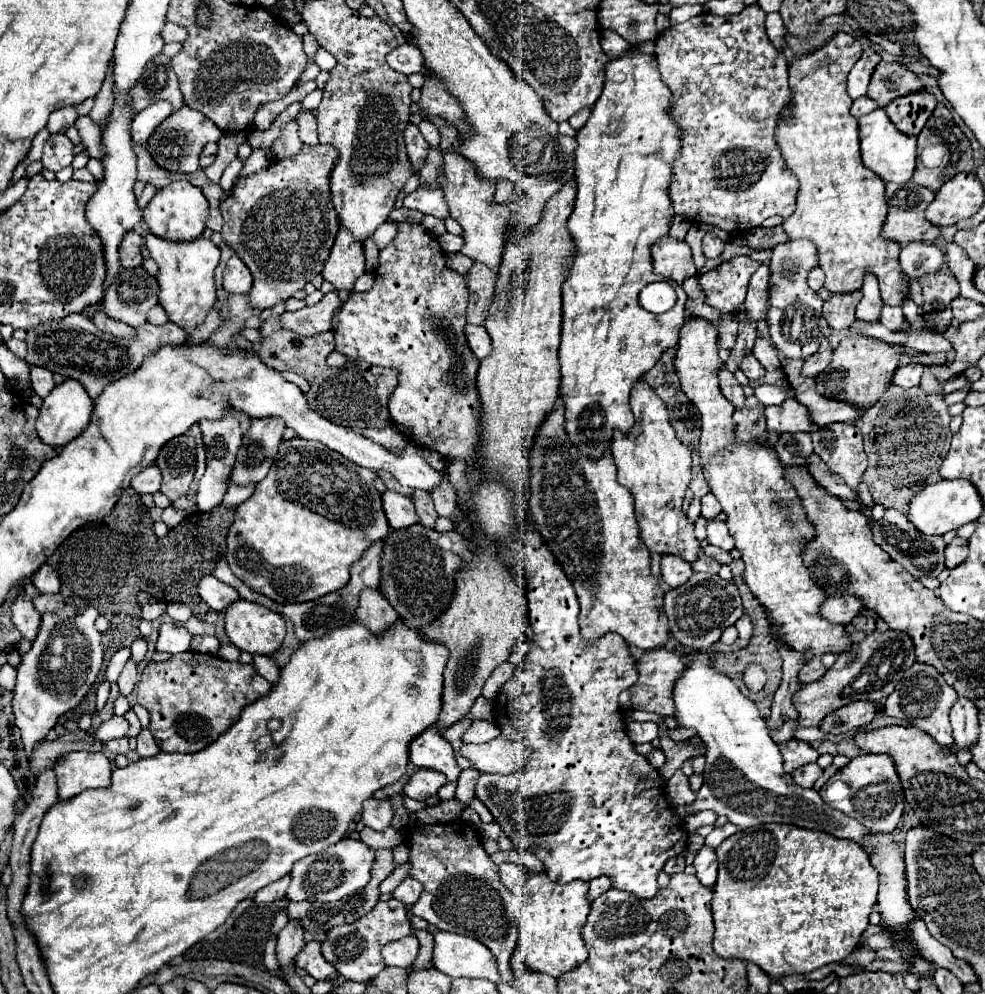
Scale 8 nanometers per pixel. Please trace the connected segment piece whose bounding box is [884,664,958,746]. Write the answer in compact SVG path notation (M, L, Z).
M914 664L908 670L908 678L900 680L896 684L896 690L884 702L884 712L888 716L906 720L908 724L928 732L938 744L952 746L954 738L952 738L952 726L950 726L950 720L948 720L948 714L950 714L950 708L952 708L956 696L958 694L944 682L944 678L932 666Z

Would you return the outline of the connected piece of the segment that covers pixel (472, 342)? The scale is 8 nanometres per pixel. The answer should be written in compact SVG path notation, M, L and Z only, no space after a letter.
M466 324L464 328L464 334L466 334L466 340L468 340L468 346L470 350L474 352L474 356L478 360L486 358L490 352L492 352L492 344L490 344L490 336L486 332L484 326L474 326L474 324Z

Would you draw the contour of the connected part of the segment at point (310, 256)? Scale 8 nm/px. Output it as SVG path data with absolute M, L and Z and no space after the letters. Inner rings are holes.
M304 146L292 160L270 164L252 176L240 178L232 194L220 204L224 218L222 238L232 246L232 250L242 258L254 276L254 286L250 292L252 308L264 310L276 306L282 300L288 300L296 290L304 288L314 276L322 272L338 232L338 214L330 198L330 172L336 162L338 152L334 146Z

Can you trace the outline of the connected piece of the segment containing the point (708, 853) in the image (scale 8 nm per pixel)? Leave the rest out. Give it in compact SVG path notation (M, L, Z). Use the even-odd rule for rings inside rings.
M702 846L698 850L698 856L694 860L696 866L696 876L702 886L712 888L716 884L716 874L718 874L718 862L716 862L716 852L708 846Z

